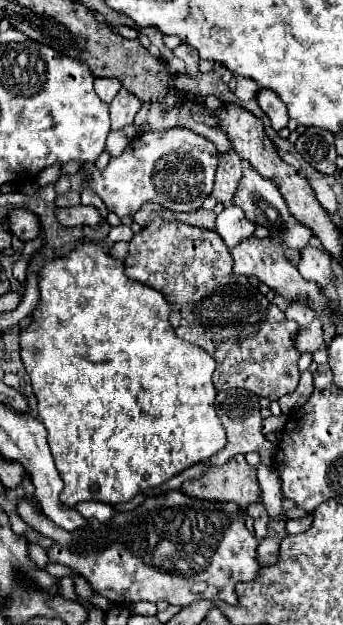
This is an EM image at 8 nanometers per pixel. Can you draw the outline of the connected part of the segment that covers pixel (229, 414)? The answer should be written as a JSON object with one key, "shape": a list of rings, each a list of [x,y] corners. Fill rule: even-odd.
{"shape":[[[221,390],[217,392],[215,400],[217,416],[223,422],[227,430],[227,444],[223,450],[219,450],[215,456],[211,456],[213,466],[223,466],[229,458],[235,454],[247,454],[247,452],[259,452],[261,462],[271,466],[273,464],[273,454],[275,454],[275,444],[271,444],[263,434],[261,434],[261,414],[259,414],[259,398],[253,392],[247,390]]]}

